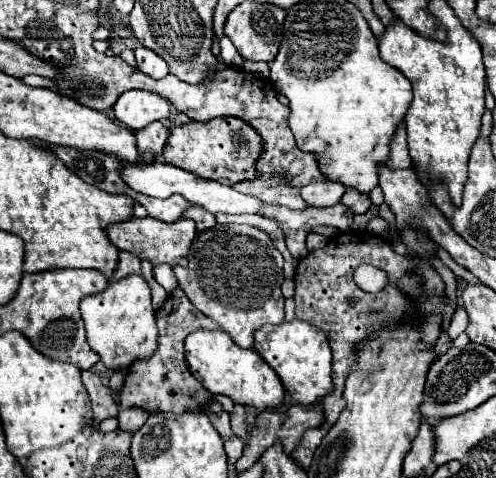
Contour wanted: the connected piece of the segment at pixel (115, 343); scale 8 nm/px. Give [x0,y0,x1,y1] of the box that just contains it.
[81,274,157,368]

